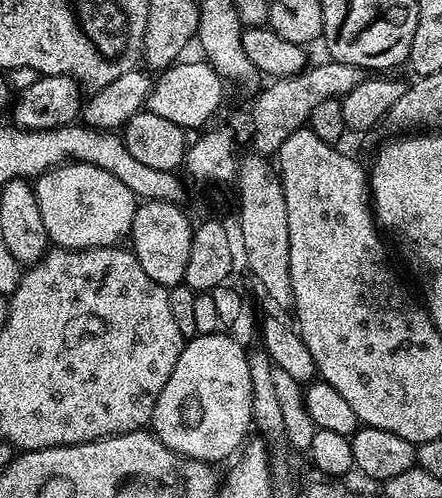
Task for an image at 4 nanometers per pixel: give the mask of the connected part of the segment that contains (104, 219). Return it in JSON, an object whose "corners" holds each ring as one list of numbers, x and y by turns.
{"corners":[[70,162,58,168,49,168,36,177,33,193,39,202,39,214,50,241,59,248,112,248,133,231,133,219,137,213,137,195,115,174,101,170,99,166]]}

